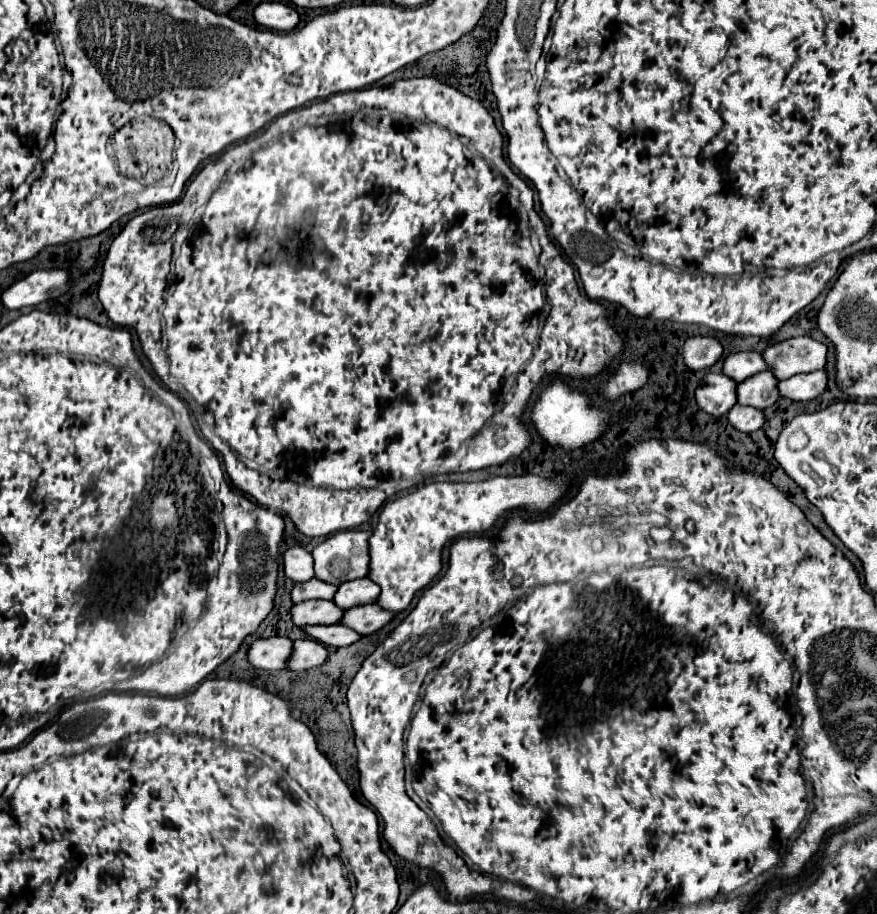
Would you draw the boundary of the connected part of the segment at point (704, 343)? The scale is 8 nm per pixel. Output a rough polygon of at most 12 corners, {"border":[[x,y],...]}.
{"border":[[688,338],[684,364],[692,370],[714,366],[724,348],[716,338]]}

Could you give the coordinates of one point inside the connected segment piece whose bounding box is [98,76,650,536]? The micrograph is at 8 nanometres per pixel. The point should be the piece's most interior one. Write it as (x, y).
(354, 300)

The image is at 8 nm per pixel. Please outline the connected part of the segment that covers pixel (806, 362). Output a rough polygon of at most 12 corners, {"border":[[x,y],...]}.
{"border":[[810,336],[762,356],[778,380],[824,368],[828,346]]}

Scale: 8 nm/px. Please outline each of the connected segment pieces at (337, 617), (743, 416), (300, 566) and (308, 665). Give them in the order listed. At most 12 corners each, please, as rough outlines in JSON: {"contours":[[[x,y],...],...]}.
{"contours":[[[334,602],[294,604],[292,620],[300,626],[340,624],[344,610]],[[736,404],[728,412],[730,424],[740,432],[764,426],[764,412]],[[300,546],[288,548],[284,574],[294,582],[314,578],[310,552]],[[296,640],[290,670],[320,668],[328,650],[316,640]]]}

